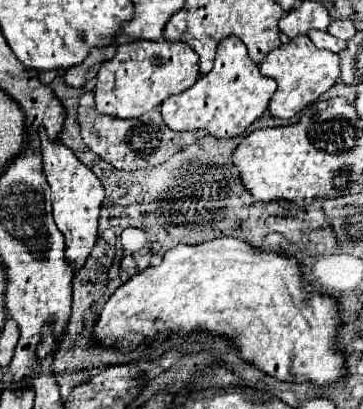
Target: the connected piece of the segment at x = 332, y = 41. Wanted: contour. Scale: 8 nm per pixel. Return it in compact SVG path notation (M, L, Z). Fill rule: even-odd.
M310 30L310 40L318 46L318 48L324 48L324 50L330 50L330 52L334 52L334 54L338 54L338 52L342 52L342 50L346 50L346 42L338 42L338 38L334 38L332 34L328 34L328 32L318 32L318 30Z

